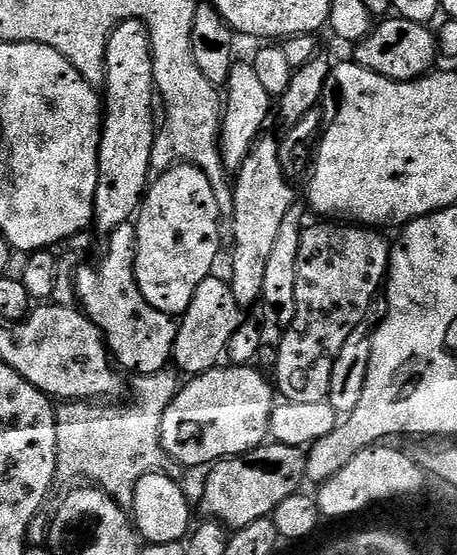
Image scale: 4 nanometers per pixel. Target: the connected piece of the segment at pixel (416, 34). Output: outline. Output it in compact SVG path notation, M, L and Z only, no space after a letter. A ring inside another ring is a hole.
M396 16L386 17L376 23L362 42L352 47L352 61L379 76L387 76L393 82L413 82L416 78L424 78L436 67L433 65L436 64L437 58L439 59L439 38L429 29L423 22Z

